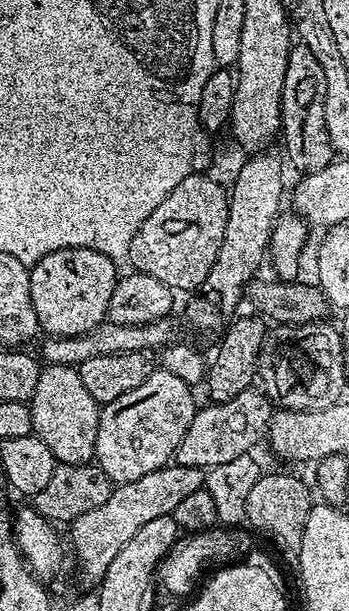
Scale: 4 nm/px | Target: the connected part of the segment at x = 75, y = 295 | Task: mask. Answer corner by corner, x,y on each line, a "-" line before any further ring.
63,248
43,256
29,271
31,284
31,304
35,308
38,327
46,335
54,338
70,338
83,332
91,332
109,316
111,292
115,292
115,284
119,277
118,263
114,259
103,256
103,252
91,248

